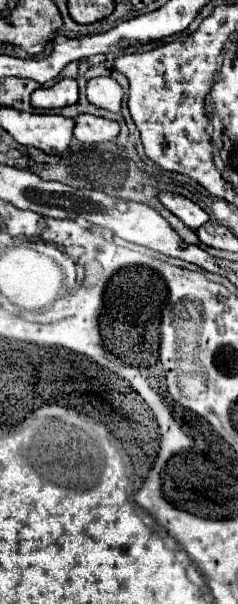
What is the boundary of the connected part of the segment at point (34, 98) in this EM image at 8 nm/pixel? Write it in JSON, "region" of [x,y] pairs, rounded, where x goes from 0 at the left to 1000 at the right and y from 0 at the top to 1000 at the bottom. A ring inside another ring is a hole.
{"region":[[[265,129],[206,146],[172,142],[130,156],[130,175],[189,182],[298,175],[324,166],[332,166],[332,146],[324,146],[324,132],[307,129]]]}

